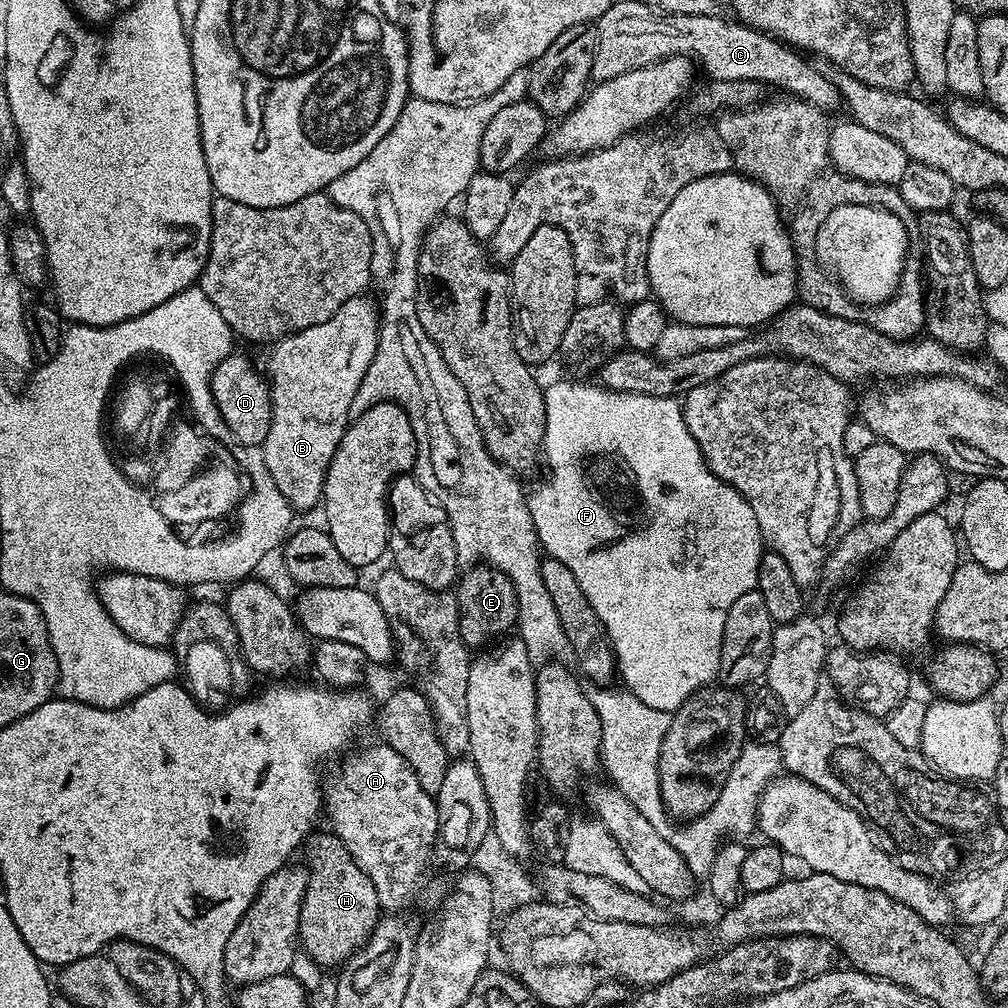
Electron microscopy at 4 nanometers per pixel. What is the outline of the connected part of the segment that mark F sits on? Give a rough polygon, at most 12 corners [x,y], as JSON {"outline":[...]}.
{"outline":[[544,388],[536,538],[623,687],[719,677],[766,550],[679,399]]}

